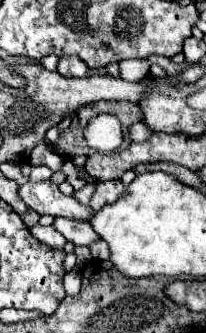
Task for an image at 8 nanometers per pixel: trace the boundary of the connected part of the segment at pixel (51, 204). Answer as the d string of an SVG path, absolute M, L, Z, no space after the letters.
M51 180L27 182L25 186L19 188L19 194L23 202L39 214L65 216L79 222L89 222L89 218L93 216L93 210L89 206L79 204L73 196L61 194L57 184L53 184Z

